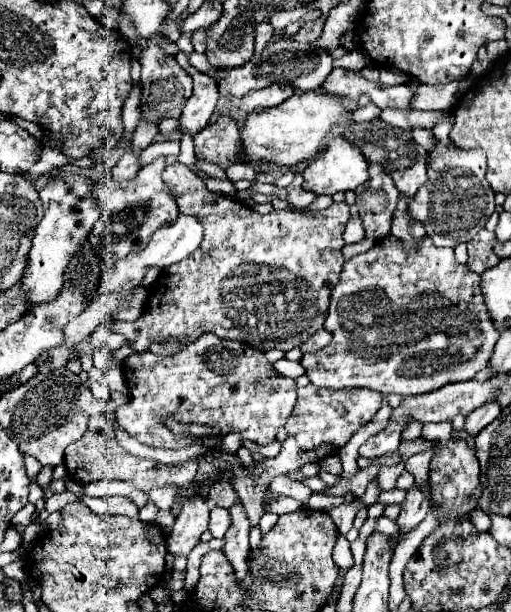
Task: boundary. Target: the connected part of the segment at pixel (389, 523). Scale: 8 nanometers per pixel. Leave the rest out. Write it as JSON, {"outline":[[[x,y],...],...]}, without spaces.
{"outline":[[[379,516],[379,518],[377,518],[377,524],[375,524],[375,532],[389,534],[389,536],[397,538],[397,534],[399,534],[399,526],[397,526],[393,520],[389,520],[387,516]]]}

